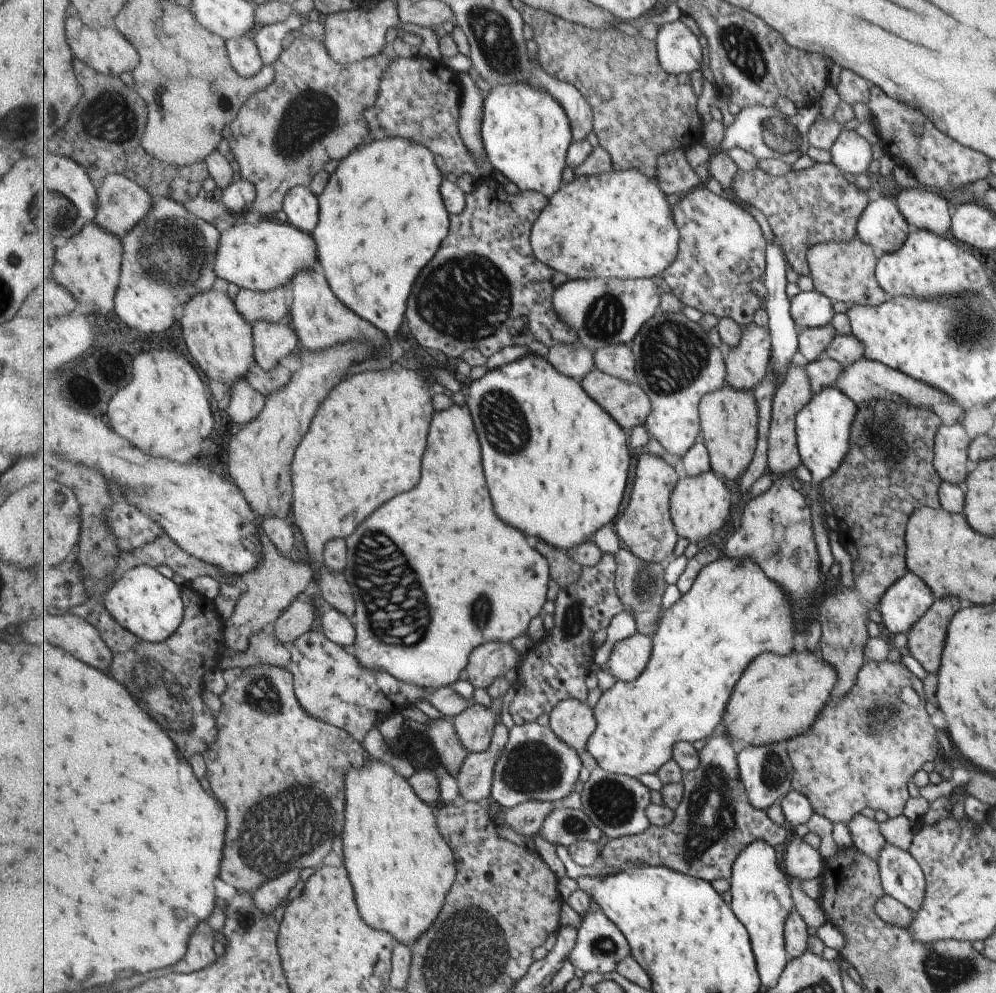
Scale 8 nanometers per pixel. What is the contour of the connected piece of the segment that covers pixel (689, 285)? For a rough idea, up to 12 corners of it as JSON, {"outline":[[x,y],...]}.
{"outline":[[699,186],[672,207],[682,304],[751,326],[768,269],[760,222]]}

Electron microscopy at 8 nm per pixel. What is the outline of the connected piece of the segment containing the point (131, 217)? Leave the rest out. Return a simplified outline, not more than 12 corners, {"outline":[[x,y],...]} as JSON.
{"outline":[[122,174],[98,187],[94,223],[117,238],[148,218],[149,187]]}

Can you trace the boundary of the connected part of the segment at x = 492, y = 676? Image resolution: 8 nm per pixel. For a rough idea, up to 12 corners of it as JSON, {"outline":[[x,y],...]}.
{"outline":[[510,644],[475,649],[466,668],[473,687],[488,689],[516,665]]}

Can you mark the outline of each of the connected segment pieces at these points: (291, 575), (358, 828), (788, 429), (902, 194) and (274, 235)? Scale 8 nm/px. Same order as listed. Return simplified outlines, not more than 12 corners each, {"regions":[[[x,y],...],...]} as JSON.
{"regions":[[[264,532],[265,558],[242,575],[225,623],[225,648],[249,650],[297,598],[309,594],[310,559],[281,554]],[[389,762],[347,772],[361,914],[413,948],[457,880],[437,811]],[[804,366],[778,386],[769,433],[769,471],[801,466],[796,418],[811,400]],[[907,188],[895,196],[911,228],[948,236],[942,193]],[[275,218],[222,232],[217,277],[269,292],[320,269],[311,233]]]}

